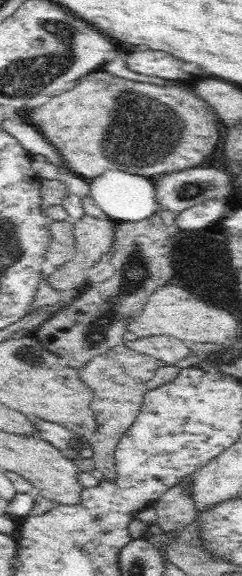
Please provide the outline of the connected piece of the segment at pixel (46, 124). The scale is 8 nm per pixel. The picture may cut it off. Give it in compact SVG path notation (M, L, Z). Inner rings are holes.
M92 72L80 78L72 90L52 96L48 104L32 110L21 109L16 114L23 123L38 124L42 134L64 156L70 172L83 178L93 179L117 168L154 178L156 174L198 167L222 143L222 123L192 87L140 84L107 72ZM128 92L136 92L138 96L120 98Z

